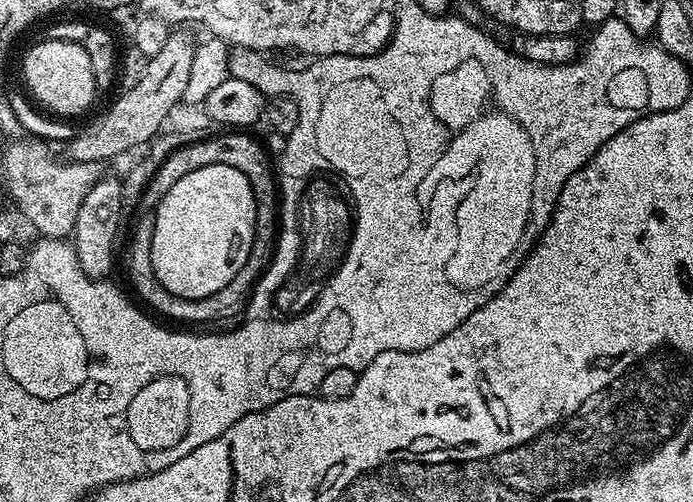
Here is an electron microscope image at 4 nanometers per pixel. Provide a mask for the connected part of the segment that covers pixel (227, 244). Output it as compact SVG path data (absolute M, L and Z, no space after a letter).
M211 164L193 170L191 174L186 174L186 178L178 178L178 182L166 190L156 205L152 221L153 272L158 276L158 281L178 298L201 300L210 294L218 294L218 290L222 290L222 286L226 286L238 270L242 270L255 238L256 199L242 170Z

